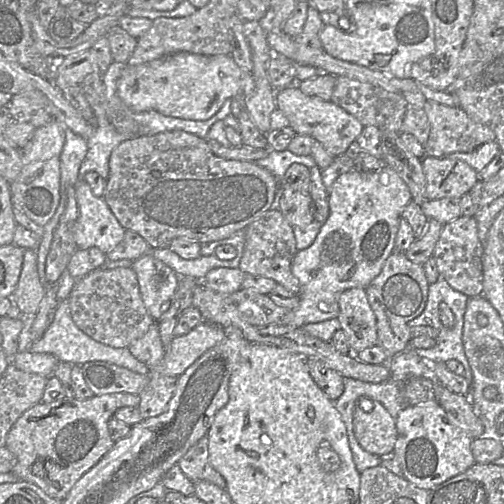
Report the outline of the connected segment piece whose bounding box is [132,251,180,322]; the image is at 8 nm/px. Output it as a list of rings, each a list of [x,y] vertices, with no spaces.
[[[152,251],[135,260],[132,269],[137,276],[143,303],[150,316],[157,322],[166,312],[178,287],[180,276],[156,259]]]

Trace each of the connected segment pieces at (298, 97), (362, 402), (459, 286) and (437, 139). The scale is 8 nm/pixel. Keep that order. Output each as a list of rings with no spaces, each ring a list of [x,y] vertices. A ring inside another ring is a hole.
[[[297,83],[276,90],[277,109],[288,119],[289,126],[296,134],[309,135],[322,144],[333,157],[339,156],[356,143],[364,126],[351,114],[331,100],[325,101],[319,97],[309,96],[302,92]]]
[[[360,398],[354,408],[354,433],[361,447],[377,456],[394,451],[396,418],[377,400]]]
[[[460,216],[443,225],[433,257],[436,261],[439,275],[454,290],[471,298],[483,295],[483,253],[484,244],[479,239],[476,217]]]
[[[427,100],[424,108],[430,124],[426,156],[447,157],[455,152],[472,152],[480,145],[495,141],[492,129],[474,121],[460,107]]]

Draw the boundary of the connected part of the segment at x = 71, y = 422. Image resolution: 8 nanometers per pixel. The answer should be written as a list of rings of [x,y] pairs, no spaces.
[[[112,393],[86,400],[62,399],[40,402],[26,410],[14,423],[5,446],[16,457],[12,473],[35,484],[48,496],[64,500],[74,484],[112,448],[108,421],[122,407],[138,407],[140,396]]]

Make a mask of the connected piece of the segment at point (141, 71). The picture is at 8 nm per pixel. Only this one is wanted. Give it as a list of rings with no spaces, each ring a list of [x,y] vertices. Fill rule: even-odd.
[[[177,52],[139,65],[126,64],[118,81],[118,94],[132,111],[156,111],[186,120],[211,118],[228,98],[239,93],[241,70],[230,54]]]

